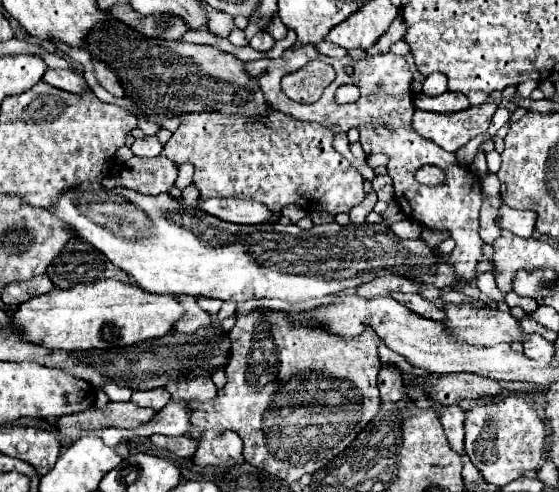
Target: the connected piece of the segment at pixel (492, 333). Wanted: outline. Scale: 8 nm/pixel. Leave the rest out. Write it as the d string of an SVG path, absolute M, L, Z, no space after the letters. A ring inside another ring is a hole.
M424 288L422 290L422 296L438 306L444 306L446 310L446 320L444 320L444 326L448 328L448 332L456 334L460 342L470 342L470 344L484 344L484 346L492 346L492 344L500 344L500 342L526 342L528 334L522 332L520 328L520 322L508 312L508 310L492 310L492 308L482 308L482 310L476 310L474 306L468 306L468 304L462 304L462 306L452 306L452 304L442 304L440 300L440 290L438 288Z

